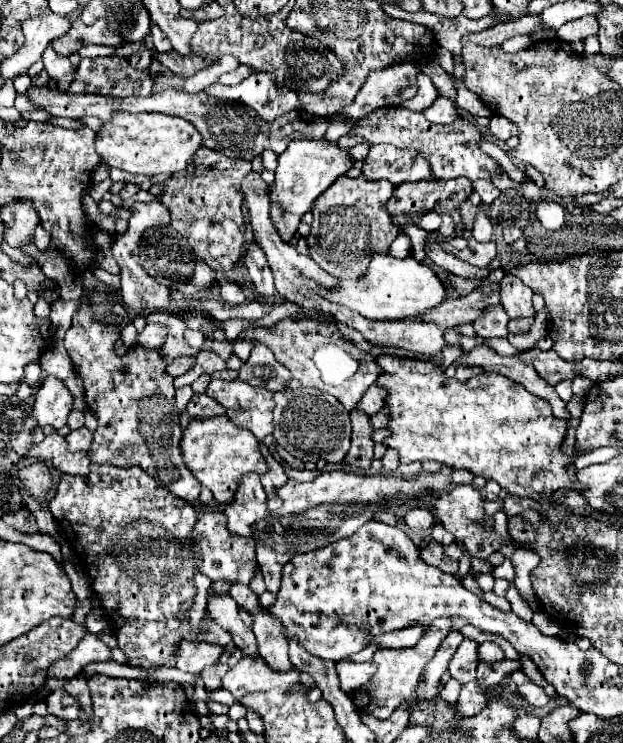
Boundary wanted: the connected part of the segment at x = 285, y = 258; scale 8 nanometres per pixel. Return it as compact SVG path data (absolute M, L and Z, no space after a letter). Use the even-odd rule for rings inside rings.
M249 172L245 176L245 180L241 180L241 184L239 184L239 192L243 194L245 206L249 210L249 220L251 220L251 228L253 228L253 234L255 234L255 242L265 252L267 262L269 262L269 266L273 270L273 278L275 278L277 292L285 300L289 300L293 304L299 304L299 306L305 306L305 308L319 308L325 314L333 314L335 320L339 320L339 322L343 322L347 326L351 326L353 320L359 320L361 316L355 314L353 310L347 310L345 306L335 306L335 304L327 302L325 298L319 298L319 294L315 294L313 290L307 290L303 286L303 282L299 282L299 274L303 274L303 278L315 278L315 282L323 282L323 286L335 286L335 278L331 278L331 274L327 274L323 268L319 268L309 256L301 256L295 250L295 246L291 246L291 244L287 244L287 242L283 242L279 238L277 228L275 228L275 224L271 220L271 214L269 214L269 208L271 208L269 206L271 204L269 202L269 184L265 180L261 180L261 176L257 172Z

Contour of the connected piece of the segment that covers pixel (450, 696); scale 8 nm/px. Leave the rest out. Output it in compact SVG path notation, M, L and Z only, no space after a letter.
M450 678L440 691L439 696L447 700L451 706L455 706L461 691L462 685L455 679Z

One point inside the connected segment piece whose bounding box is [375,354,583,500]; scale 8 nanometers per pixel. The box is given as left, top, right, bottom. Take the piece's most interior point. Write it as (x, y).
(494, 427)

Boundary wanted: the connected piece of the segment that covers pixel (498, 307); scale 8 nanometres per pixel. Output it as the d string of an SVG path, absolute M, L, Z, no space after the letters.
M493 304L493 306L483 308L481 316L473 322L473 328L483 338L487 338L487 336L507 336L509 334L507 322L509 322L509 316L503 310L503 304Z

